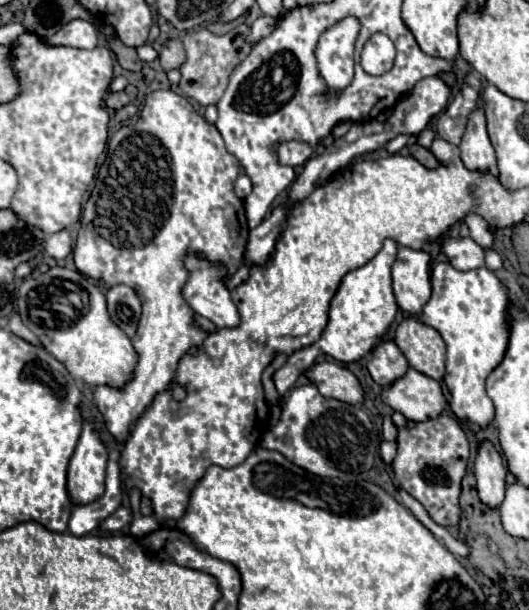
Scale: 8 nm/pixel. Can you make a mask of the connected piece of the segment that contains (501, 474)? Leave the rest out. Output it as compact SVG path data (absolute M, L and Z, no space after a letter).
M483 442L475 460L475 478L477 478L477 492L479 500L495 510L503 502L505 496L505 476L507 468L501 462L499 452L493 448L491 442Z

